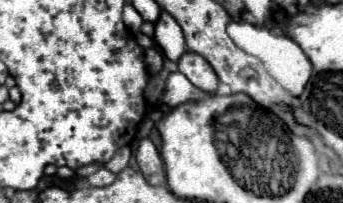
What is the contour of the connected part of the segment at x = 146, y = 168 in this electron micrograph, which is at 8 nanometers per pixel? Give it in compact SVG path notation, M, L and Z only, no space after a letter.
M149 138L139 140L137 146L137 154L135 160L145 176L145 180L153 186L163 186L165 184L165 168L163 168L163 160L155 148L155 144Z

